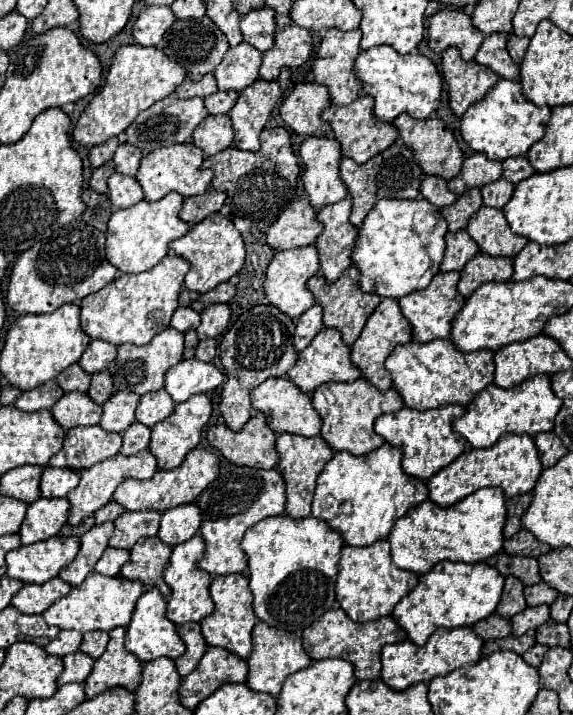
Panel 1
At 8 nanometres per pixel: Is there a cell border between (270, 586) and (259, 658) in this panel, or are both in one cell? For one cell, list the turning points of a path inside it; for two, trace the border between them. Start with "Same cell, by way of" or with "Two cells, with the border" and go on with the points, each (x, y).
Two cells, with the border (257, 620), (276, 627), (276, 629), (283, 629), (284, 631), (301, 636)

